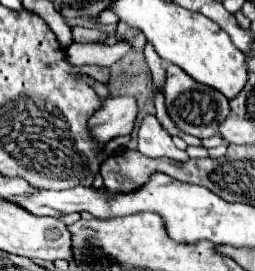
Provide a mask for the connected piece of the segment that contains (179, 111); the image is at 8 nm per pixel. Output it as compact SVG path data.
M169 64L167 66L167 80L165 80L165 106L167 114L175 122L175 126L191 136L197 138L211 138L219 130L219 122L223 122L229 114L229 100L215 92L213 88L205 88L203 84L195 82L189 74L185 74L179 66Z

